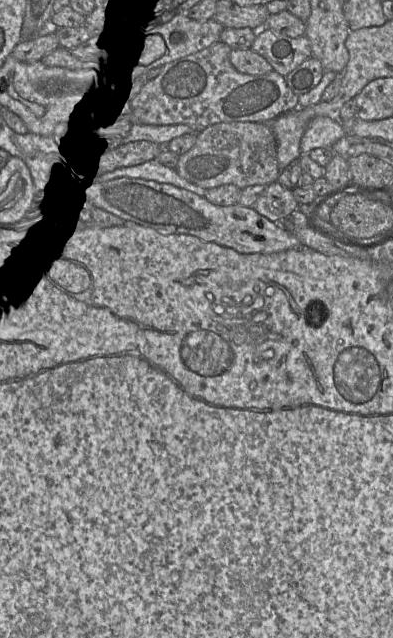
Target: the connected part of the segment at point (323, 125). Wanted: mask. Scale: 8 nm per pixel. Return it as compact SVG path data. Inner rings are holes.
M318 116L311 120L304 132L301 142L301 154L309 154L315 148L331 148L331 146L346 136L339 120L326 116Z

